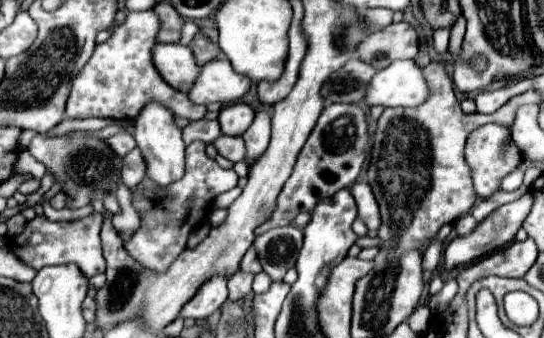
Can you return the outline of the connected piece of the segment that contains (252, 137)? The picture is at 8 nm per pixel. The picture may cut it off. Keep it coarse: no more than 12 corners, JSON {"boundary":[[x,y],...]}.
{"boundary":[[258,111],[242,137],[254,163],[270,143],[270,113]]}

